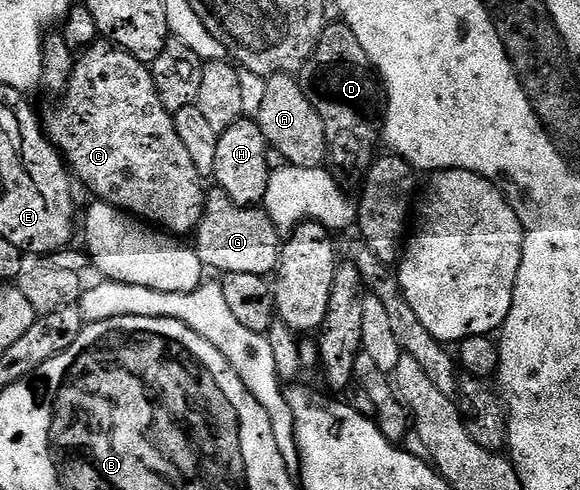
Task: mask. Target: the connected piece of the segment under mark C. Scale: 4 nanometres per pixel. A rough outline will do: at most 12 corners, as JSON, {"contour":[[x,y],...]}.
{"contour":[[75,58],[46,136],[92,197],[195,234],[202,178],[151,68]]}

